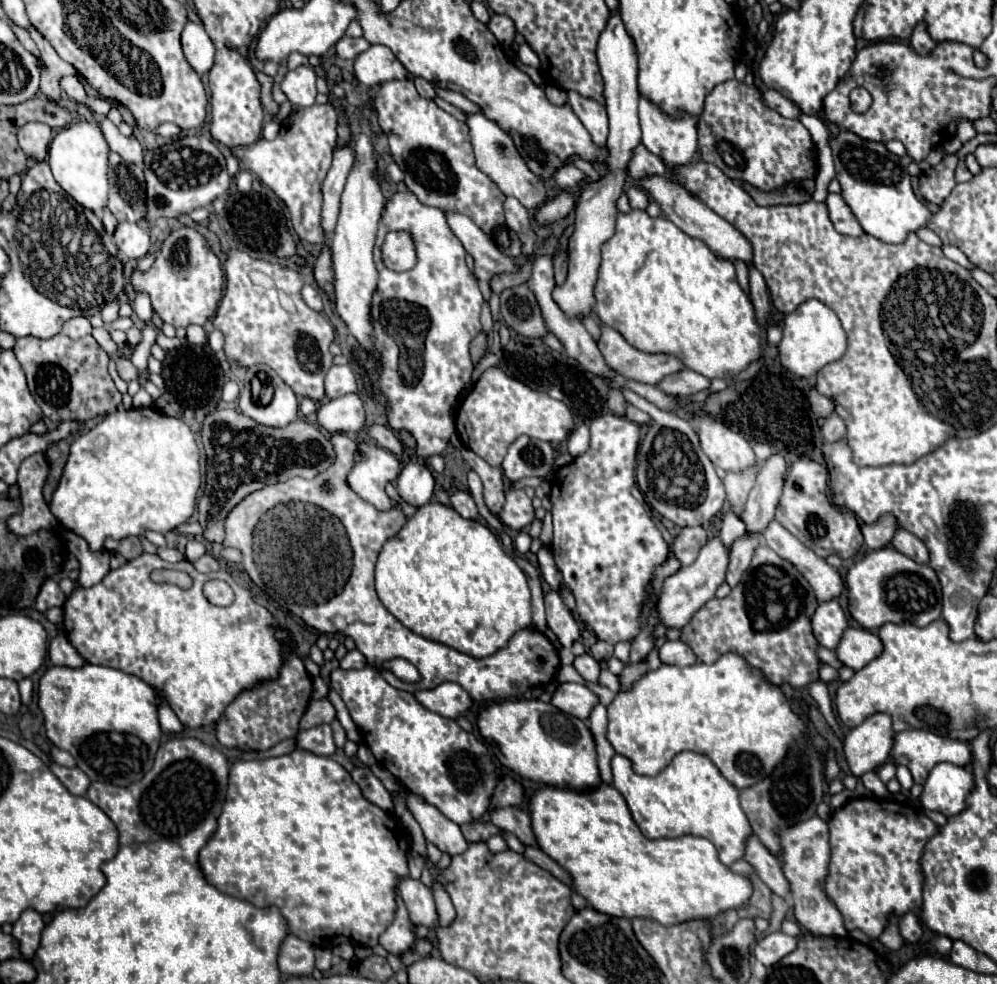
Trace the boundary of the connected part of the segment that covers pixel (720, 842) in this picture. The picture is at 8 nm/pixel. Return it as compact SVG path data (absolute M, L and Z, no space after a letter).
M679 752L671 764L655 776L637 776L631 762L619 754L613 756L611 766L613 786L625 798L631 816L645 838L677 838L693 834L713 842L719 860L725 866L743 858L751 826L739 806L739 790L721 776L707 756L697 752Z

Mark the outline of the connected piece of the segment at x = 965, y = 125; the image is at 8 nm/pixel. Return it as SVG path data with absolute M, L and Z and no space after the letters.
M957 120L957 138L959 138L961 142L971 140L975 134L977 134L977 132L975 132L975 128L973 128L973 124L971 124L969 120Z

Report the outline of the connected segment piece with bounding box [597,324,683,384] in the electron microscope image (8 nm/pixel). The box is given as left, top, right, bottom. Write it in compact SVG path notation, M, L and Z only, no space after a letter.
M599 324L601 338L597 340L599 352L607 360L609 368L615 368L627 380L643 382L643 384L657 384L663 376L683 370L679 358L669 354L645 354L631 344L611 326Z

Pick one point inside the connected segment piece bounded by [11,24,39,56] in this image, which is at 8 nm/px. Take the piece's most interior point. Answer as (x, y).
(21, 33)

